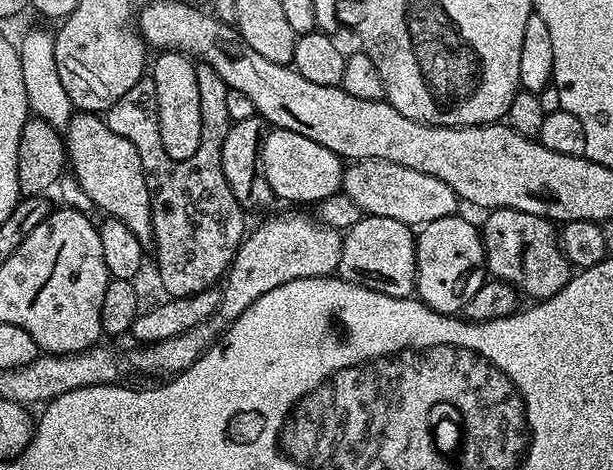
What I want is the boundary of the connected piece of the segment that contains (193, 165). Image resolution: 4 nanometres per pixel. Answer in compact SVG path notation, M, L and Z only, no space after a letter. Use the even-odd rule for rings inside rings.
M205 66L199 72L201 78L201 113L203 114L203 138L199 150L191 158L186 160L173 160L163 150L163 142L159 138L159 122L157 121L157 103L155 102L155 86L152 79L143 78L139 82L135 82L135 86L131 86L131 90L127 90L127 94L123 94L123 98L119 98L119 102L115 102L115 106L111 106L109 111L104 113L103 118L107 122L107 126L111 126L111 130L115 130L115 134L119 134L123 138L127 138L127 142L131 142L135 146L135 150L139 150L139 158L141 165L145 171L147 178L147 186L149 192L153 195L151 198L151 218L153 219L153 243L152 251L157 251L157 276L161 279L161 288L166 297L183 299L186 296L199 294L208 288L214 287L228 273L230 264L233 263L234 256L237 255L237 249L240 248L242 240L247 235L247 227L245 228L246 209L239 206L239 202L235 202L235 194L231 194L231 186L227 186L227 178L223 174L223 138L227 138L227 130L230 126L230 118L227 114L227 94L229 88L223 82L223 78L219 78L219 74L215 74L215 70L211 70Z

